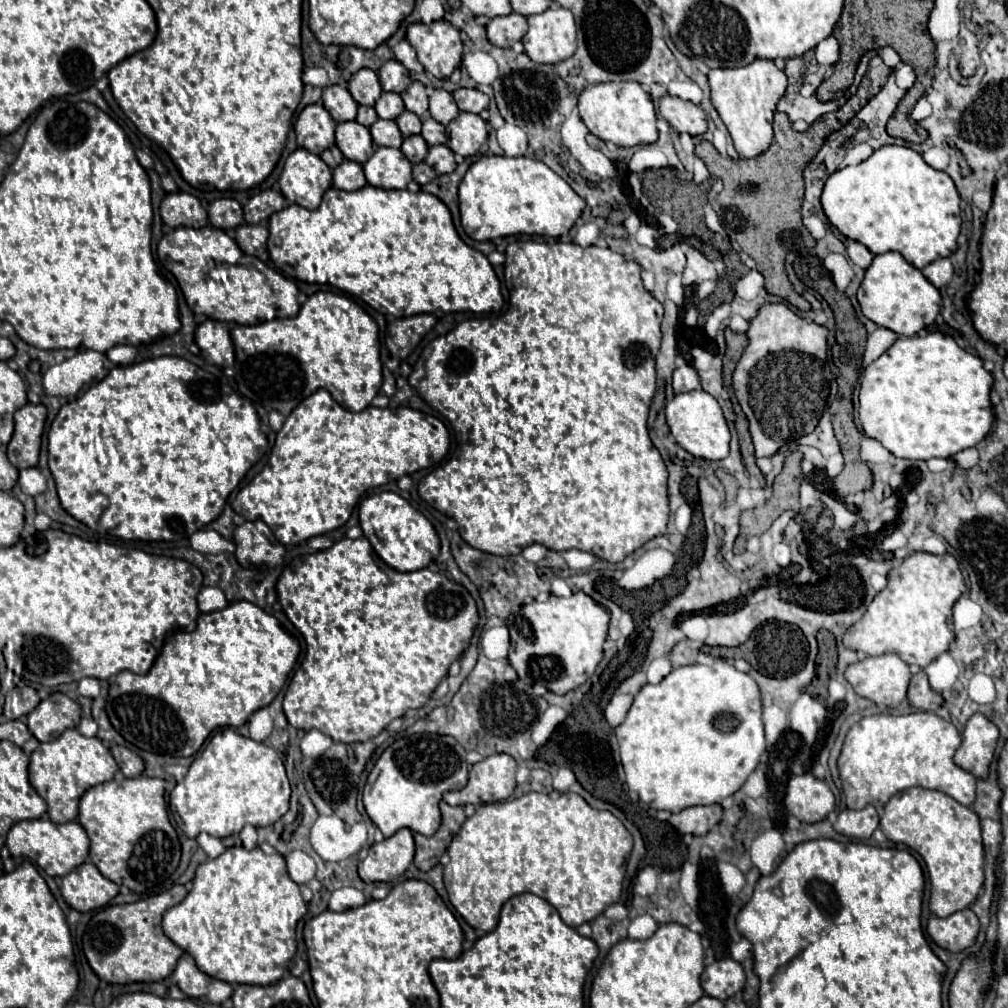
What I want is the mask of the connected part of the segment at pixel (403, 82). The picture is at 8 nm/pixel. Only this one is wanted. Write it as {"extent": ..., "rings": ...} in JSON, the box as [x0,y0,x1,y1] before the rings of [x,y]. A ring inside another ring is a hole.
{"extent":[379,59,411,93],"rings":[[[395,59],[387,61],[381,65],[379,69],[379,81],[383,91],[393,91],[393,93],[403,93],[407,89],[407,85],[411,83],[409,71]]]}

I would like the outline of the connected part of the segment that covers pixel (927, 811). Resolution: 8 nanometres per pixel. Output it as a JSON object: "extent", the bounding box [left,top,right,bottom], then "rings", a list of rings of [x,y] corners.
{"extent":[881,787,985,917],"rings":[[[911,787],[889,799],[881,817],[881,831],[895,843],[905,843],[917,851],[929,871],[931,899],[929,911],[937,917],[949,917],[967,909],[983,885],[985,851],[981,841],[979,817],[941,791]]]}

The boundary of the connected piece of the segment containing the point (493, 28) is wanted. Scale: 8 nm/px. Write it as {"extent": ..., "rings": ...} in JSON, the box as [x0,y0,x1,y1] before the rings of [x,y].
{"extent":[487,13,527,47],"rings":[[[519,13],[491,19],[487,25],[487,37],[495,47],[511,47],[521,41],[527,31],[527,19]]]}

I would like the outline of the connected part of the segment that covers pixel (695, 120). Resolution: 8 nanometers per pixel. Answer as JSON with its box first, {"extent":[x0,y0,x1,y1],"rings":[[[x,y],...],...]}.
{"extent":[659,95,707,137],"rings":[[[665,95],[659,101],[659,113],[679,133],[689,133],[689,135],[697,137],[707,131],[707,115],[703,113],[703,109],[699,105],[695,105],[691,101],[683,101],[679,97]]]}

